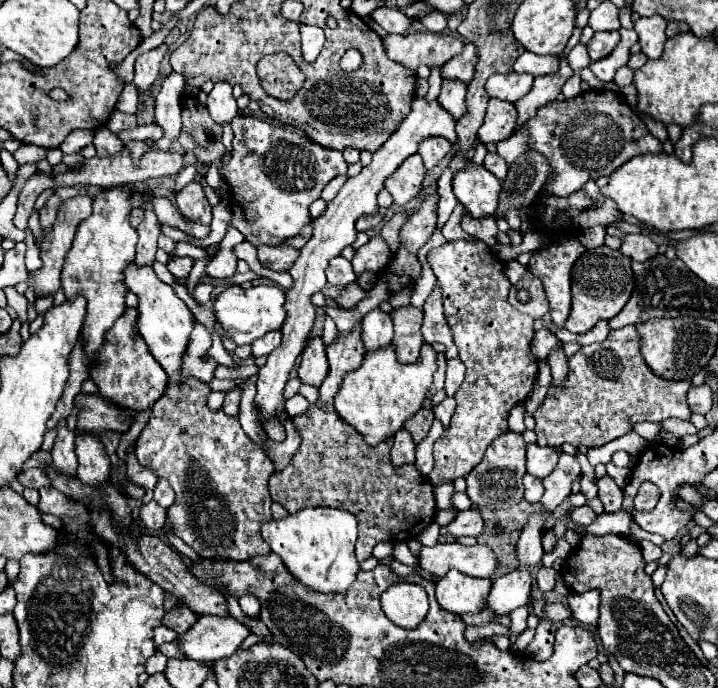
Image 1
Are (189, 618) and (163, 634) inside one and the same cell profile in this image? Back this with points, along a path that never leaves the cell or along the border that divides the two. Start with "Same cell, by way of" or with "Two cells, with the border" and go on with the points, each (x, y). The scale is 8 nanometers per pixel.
Two cells, with the border (162, 625), (167, 626), (167, 628), (171, 628), (171, 630), (174, 630), (179, 636)

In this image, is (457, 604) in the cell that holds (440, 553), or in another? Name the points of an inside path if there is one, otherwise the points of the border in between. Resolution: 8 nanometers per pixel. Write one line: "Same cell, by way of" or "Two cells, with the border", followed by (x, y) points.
Two cells, with the border (436, 579), (445, 576), (451, 568), (456, 568), (467, 576), (492, 579)

